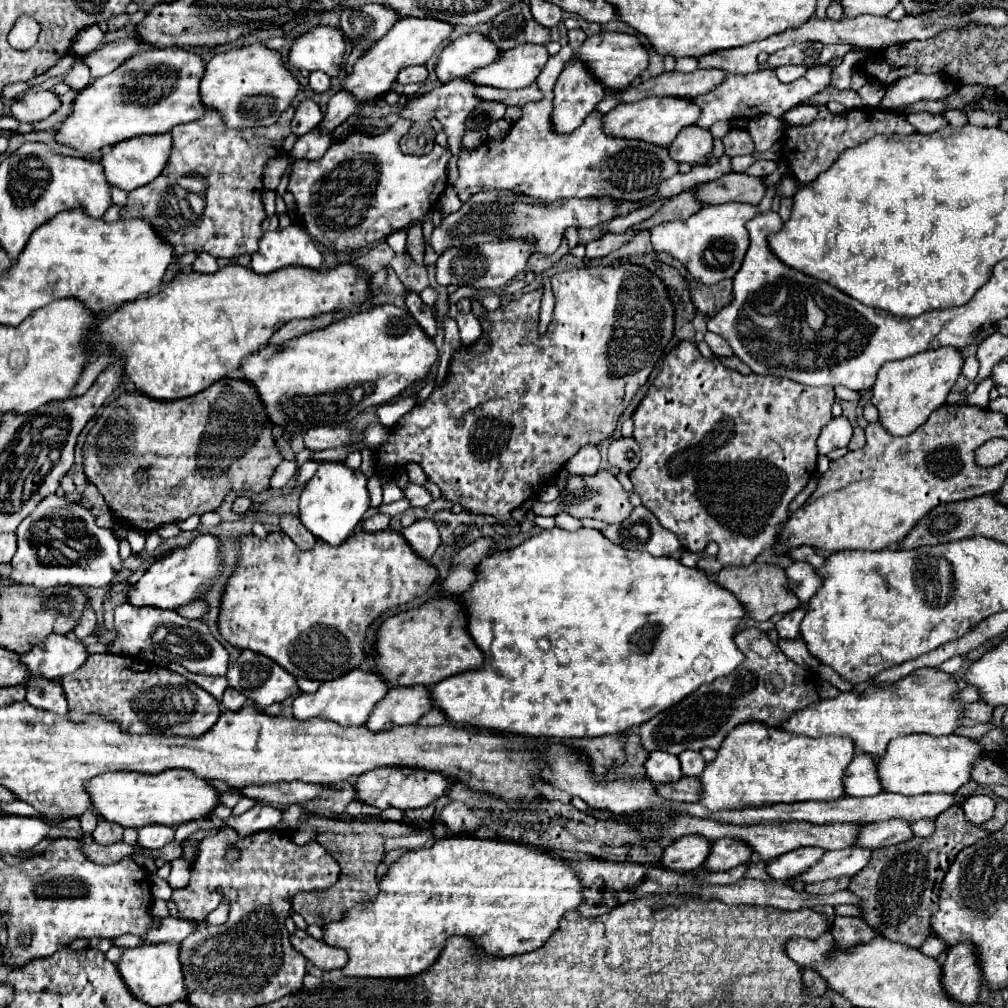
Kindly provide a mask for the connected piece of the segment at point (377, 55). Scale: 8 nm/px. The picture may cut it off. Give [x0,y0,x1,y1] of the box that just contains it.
[344,16,454,102]

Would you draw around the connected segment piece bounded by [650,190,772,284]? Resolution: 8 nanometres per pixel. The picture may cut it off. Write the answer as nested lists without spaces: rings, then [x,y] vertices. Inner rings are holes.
[[[768,190],[766,198],[752,206],[742,202],[726,202],[726,204],[708,204],[700,208],[688,220],[674,220],[664,222],[650,230],[652,246],[656,252],[668,252],[690,270],[690,274],[700,280],[702,284],[716,284],[724,278],[734,278],[738,268],[742,266],[744,254],[750,244],[750,236],[746,230],[746,222],[752,216],[764,214],[770,210],[772,204],[772,190]]]

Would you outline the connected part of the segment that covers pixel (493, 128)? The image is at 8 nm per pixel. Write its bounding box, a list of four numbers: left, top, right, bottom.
[488,119,511,138]

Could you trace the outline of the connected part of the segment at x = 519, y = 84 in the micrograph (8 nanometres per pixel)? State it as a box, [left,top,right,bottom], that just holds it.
[468,44,550,90]

